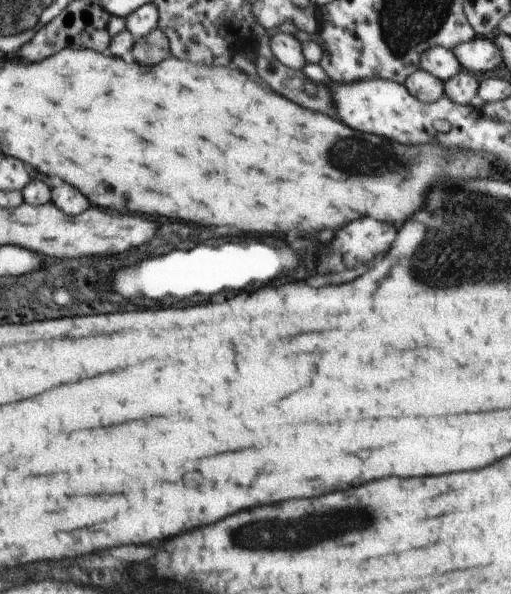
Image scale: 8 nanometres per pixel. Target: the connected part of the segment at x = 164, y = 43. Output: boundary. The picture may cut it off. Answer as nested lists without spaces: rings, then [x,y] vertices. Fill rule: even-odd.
[[[158,28],[135,40],[132,56],[136,62],[152,66],[173,56],[167,36]]]

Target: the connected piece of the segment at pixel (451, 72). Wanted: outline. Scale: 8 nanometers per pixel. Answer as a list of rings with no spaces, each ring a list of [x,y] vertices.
[[[435,46],[422,53],[420,68],[444,82],[456,76],[462,66],[452,50],[443,46]]]

